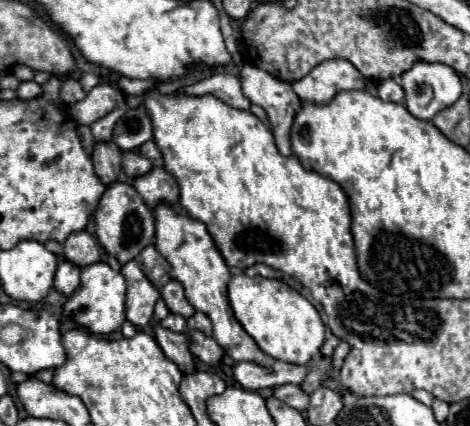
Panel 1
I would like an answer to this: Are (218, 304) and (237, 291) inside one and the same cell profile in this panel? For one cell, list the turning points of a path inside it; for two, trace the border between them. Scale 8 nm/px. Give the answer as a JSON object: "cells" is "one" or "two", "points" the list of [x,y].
{"cells":"two","points":[[233,273],[228,284],[228,302],[244,330],[252,336],[256,344],[273,361]]}

